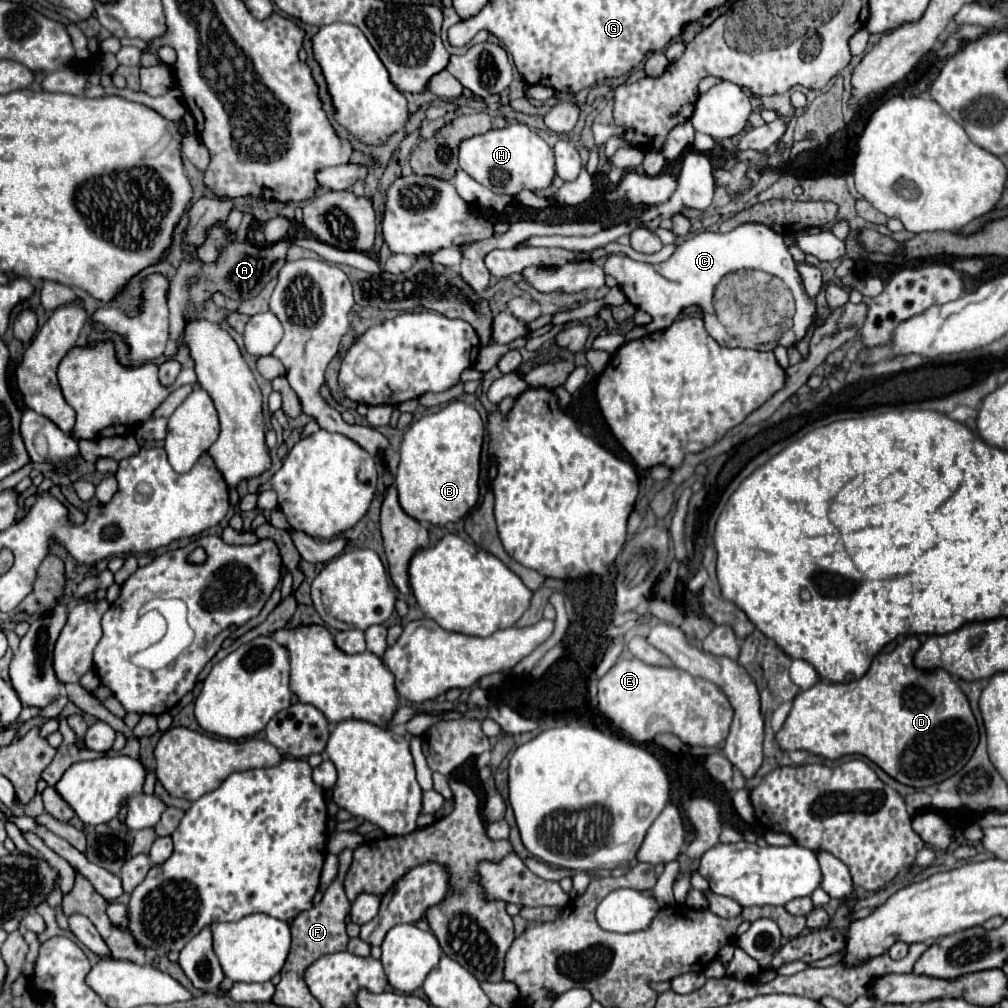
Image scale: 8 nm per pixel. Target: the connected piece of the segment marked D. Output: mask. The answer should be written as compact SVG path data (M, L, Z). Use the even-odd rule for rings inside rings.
M907 636L905 642L899 644L893 652L877 654L863 678L847 684L817 682L809 690L799 692L783 728L775 736L777 744L787 752L807 750L829 760L837 760L847 754L861 754L875 762L897 782L913 788L941 784L943 780L955 776L975 752L979 742L979 728L969 700L945 670L923 672L913 666L913 654L919 646L921 642L915 636Z

